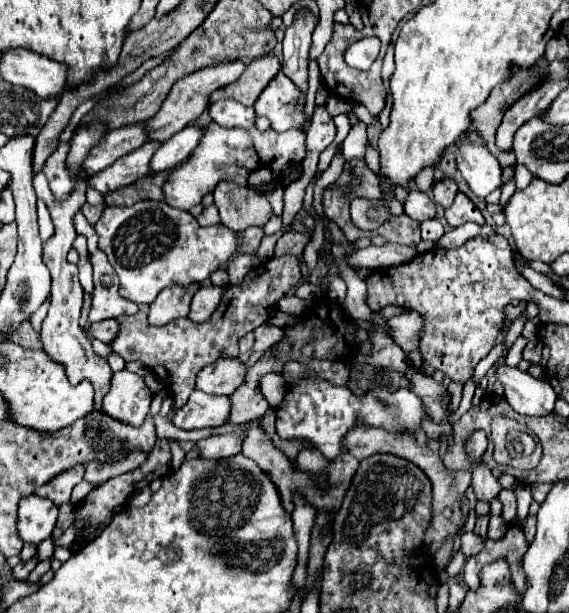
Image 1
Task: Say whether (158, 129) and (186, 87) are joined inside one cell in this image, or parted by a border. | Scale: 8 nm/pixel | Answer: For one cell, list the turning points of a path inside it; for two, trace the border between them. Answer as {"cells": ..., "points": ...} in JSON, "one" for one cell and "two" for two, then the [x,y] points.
{"cells":"one","points":[[160,123]]}

